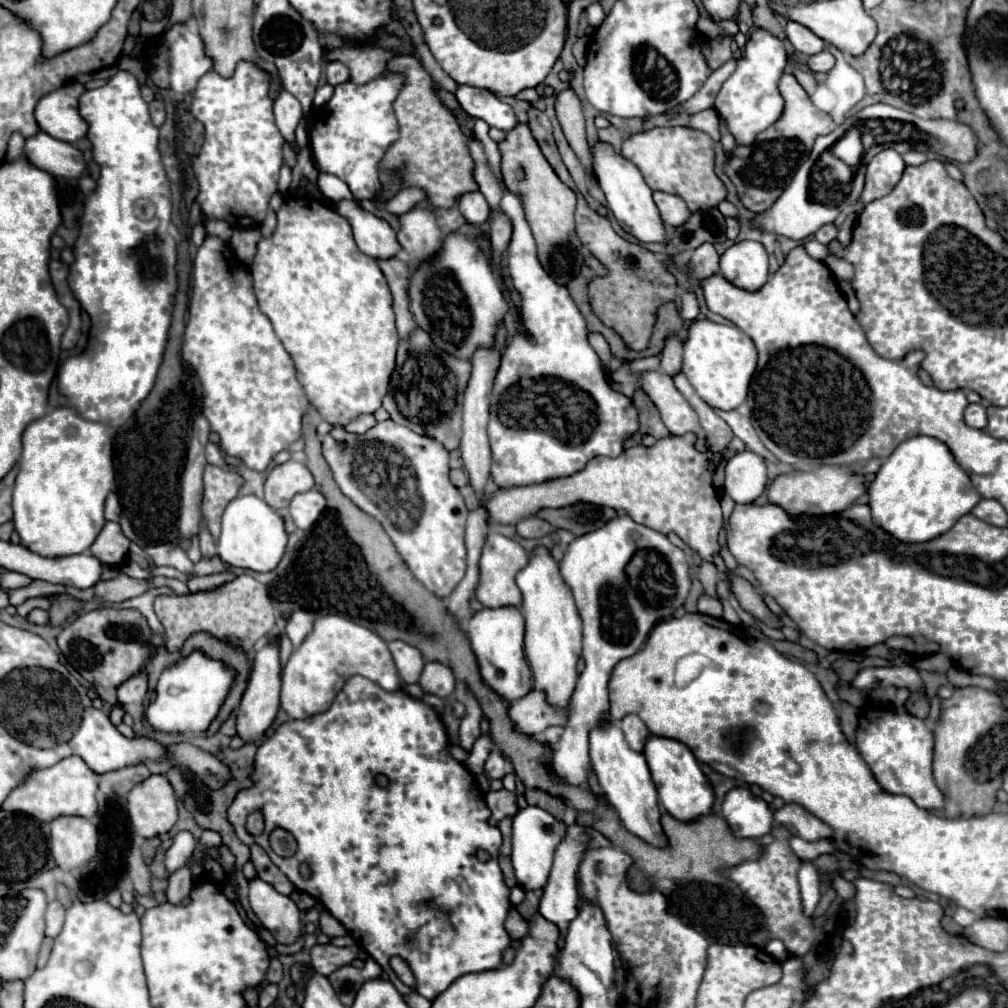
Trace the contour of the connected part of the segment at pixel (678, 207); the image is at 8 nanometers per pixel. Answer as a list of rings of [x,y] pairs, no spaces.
[[[655,191],[653,193],[653,201],[655,201],[665,225],[681,227],[691,217],[691,211],[689,211],[687,203],[681,197],[677,197],[677,195]]]

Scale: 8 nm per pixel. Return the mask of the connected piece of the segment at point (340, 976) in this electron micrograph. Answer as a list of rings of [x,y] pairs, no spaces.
[[[369,957],[363,969],[357,969],[353,965],[339,967],[335,973],[329,975],[329,983],[333,985],[333,989],[335,989],[337,997],[341,999],[341,1003],[351,1005],[355,995],[357,995],[357,991],[361,989],[361,985],[365,981],[381,977],[381,973],[383,973],[383,969]]]

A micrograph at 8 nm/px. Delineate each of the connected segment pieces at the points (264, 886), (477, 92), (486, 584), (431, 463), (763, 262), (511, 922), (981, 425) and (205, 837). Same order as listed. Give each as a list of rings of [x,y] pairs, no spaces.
[[[259,877],[249,881],[249,905],[251,905],[253,913],[259,917],[259,921],[271,931],[271,935],[275,937],[277,943],[291,945],[301,935],[301,917],[299,917],[299,909],[293,903],[293,899],[287,895],[281,895],[279,891],[275,891],[273,885],[265,883]]]
[[[459,85],[455,95],[461,107],[469,115],[483,119],[489,127],[497,127],[507,133],[519,123],[513,109],[485,89],[477,89],[471,85]]]
[[[491,531],[487,535],[483,555],[479,561],[481,569],[481,581],[477,587],[477,599],[483,603],[483,607],[515,607],[521,609],[521,591],[515,583],[515,575],[529,563],[529,553],[515,541],[501,533]]]
[[[389,419],[377,423],[365,435],[353,435],[349,431],[343,431],[341,427],[333,429],[327,437],[323,437],[323,457],[327,459],[341,491],[359,509],[381,523],[413,577],[423,583],[427,591],[431,591],[435,597],[449,597],[457,583],[463,579],[467,567],[463,535],[469,511],[457,487],[453,487],[449,481],[449,453],[445,451],[445,447],[441,447],[441,443],[437,443],[435,439],[429,439],[427,435],[417,435]]]
[[[739,241],[721,255],[721,273],[745,291],[757,291],[769,275],[769,257],[761,243]]]
[[[511,909],[509,915],[507,915],[505,931],[507,931],[507,935],[509,935],[511,939],[521,939],[521,937],[525,935],[525,931],[527,931],[527,923],[525,923],[525,919],[523,919],[515,909]]]
[[[971,403],[965,409],[965,423],[975,429],[985,429],[987,427],[987,411],[979,403]]]
[[[205,829],[201,835],[201,847],[207,849],[207,847],[219,847],[219,845],[221,845],[221,835],[217,831]]]

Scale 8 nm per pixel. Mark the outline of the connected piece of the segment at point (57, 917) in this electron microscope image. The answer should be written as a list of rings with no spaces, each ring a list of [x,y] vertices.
[[[51,901],[51,903],[47,905],[45,923],[47,923],[45,935],[57,937],[57,935],[61,933],[61,927],[63,927],[63,923],[65,923],[65,907],[63,907],[59,901]]]

